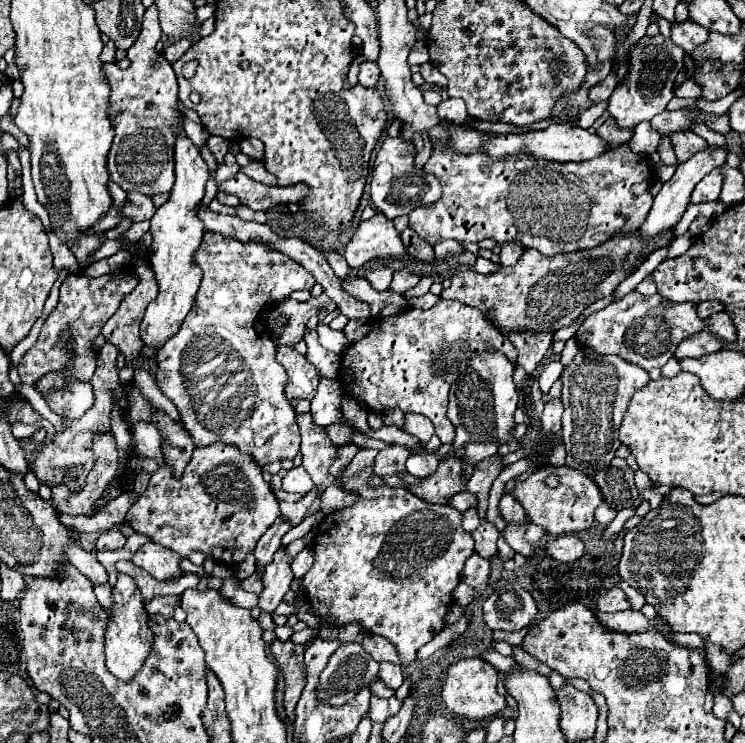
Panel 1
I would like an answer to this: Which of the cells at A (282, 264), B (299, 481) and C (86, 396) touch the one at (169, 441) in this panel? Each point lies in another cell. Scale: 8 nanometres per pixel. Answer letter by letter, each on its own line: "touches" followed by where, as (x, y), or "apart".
A: touches (188, 433)
B: apart
C: apart

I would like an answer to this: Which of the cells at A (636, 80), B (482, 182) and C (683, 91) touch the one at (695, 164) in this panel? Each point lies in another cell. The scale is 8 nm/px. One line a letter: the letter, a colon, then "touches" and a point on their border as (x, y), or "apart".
A: apart
B: touches (647, 213)
C: apart

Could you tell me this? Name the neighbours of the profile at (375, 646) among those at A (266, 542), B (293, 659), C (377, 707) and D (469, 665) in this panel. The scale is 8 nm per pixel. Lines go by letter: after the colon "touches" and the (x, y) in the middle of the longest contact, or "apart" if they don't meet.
A: apart
B: apart
C: apart
D: apart

